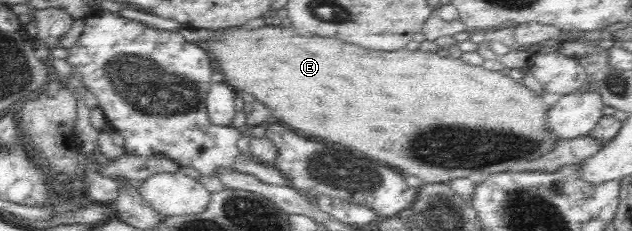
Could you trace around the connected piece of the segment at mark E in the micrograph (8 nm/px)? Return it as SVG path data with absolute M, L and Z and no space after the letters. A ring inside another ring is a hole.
M241 26L232 27L227 31L225 37L221 39L213 38L207 40L209 53L219 70L221 80L230 85L236 92L251 93L254 99L261 101L269 107L270 119L288 126L305 137L319 137L331 143L341 143L357 153L363 153L365 157L371 157L383 165L395 167L401 173L407 173L405 176L415 176L423 181L423 184L443 184L449 183L453 179L486 179L493 173L503 173L503 171L525 172L529 170L529 163L541 159L547 152L553 151L557 144L563 140L548 131L548 111L553 105L547 104L543 100L542 91L531 91L522 81L514 80L506 71L491 71L479 65L470 65L462 61L459 57L449 55L446 57L439 56L436 53L423 52L421 50L409 51L406 48L403 51L367 51L349 43L341 43L337 39L321 39L321 37L299 37L291 27L261 27L255 31L243 31Z

